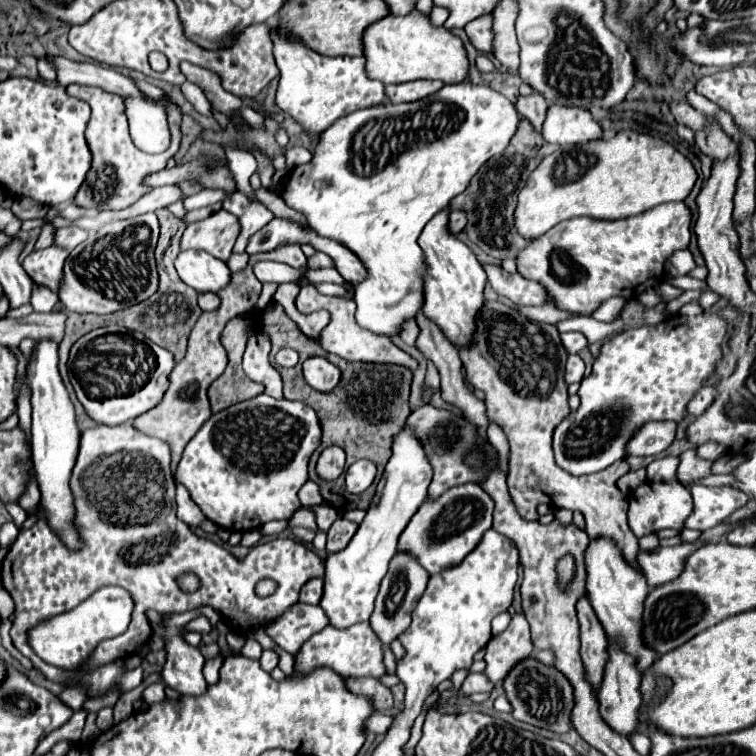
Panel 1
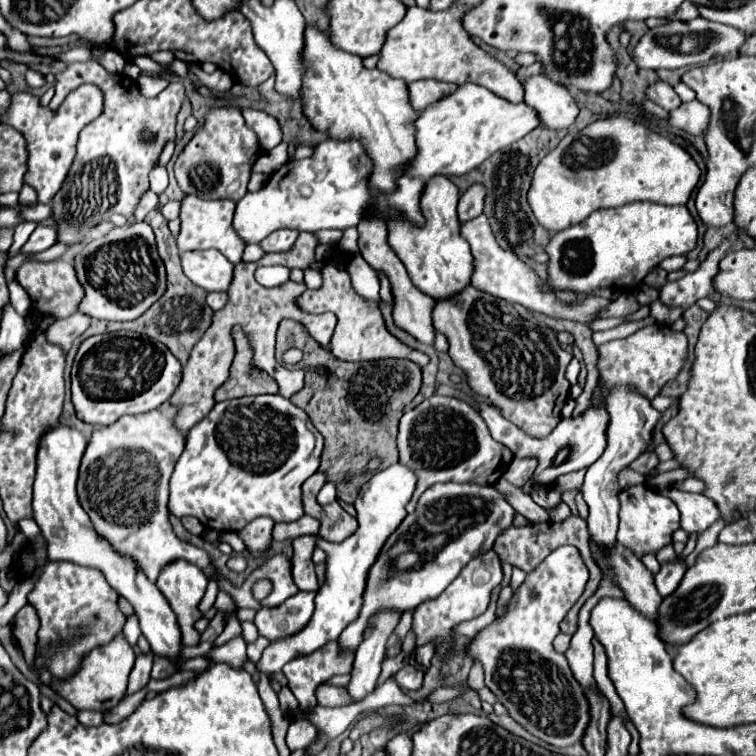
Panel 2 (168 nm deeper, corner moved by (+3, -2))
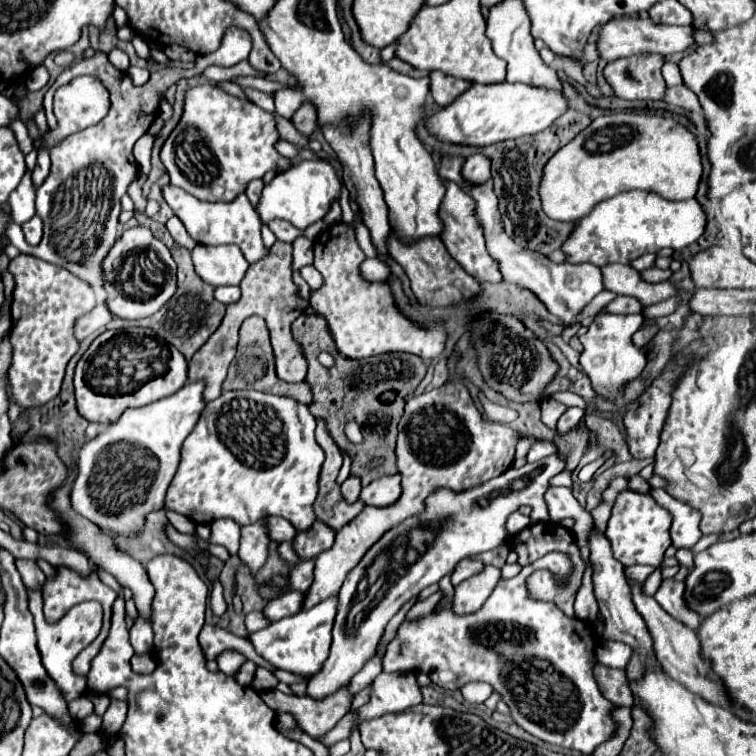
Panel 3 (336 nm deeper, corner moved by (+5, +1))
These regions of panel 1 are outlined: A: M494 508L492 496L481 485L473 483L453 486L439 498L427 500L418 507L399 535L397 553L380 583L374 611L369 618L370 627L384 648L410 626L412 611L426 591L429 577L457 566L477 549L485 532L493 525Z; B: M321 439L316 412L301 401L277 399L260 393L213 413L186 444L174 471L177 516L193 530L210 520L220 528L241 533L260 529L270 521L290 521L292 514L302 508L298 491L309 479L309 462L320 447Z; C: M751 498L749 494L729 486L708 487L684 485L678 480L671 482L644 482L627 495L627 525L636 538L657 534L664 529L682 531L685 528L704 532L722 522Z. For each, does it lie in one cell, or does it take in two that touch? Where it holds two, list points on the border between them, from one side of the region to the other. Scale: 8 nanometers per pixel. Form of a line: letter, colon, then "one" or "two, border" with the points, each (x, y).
A: two, border (397, 553), (407, 553), (429, 576)
B: two, border (177, 484), (179, 483), (186, 488), (189, 497), (207, 519)
C: two, border (688, 486), (687, 490), (690, 494), (692, 506), (689, 515), (683, 522), (684, 526)

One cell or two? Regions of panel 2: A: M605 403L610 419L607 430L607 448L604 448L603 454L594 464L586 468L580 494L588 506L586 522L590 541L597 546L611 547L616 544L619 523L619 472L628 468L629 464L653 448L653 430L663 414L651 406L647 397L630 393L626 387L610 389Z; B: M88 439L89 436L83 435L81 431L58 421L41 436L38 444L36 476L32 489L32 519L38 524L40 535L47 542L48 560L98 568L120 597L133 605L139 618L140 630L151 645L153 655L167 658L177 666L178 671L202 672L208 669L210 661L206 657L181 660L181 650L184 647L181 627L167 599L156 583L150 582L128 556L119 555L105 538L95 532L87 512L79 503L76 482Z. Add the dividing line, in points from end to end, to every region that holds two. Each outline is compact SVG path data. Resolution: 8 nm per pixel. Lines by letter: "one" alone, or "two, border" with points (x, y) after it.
A: one
B: one

